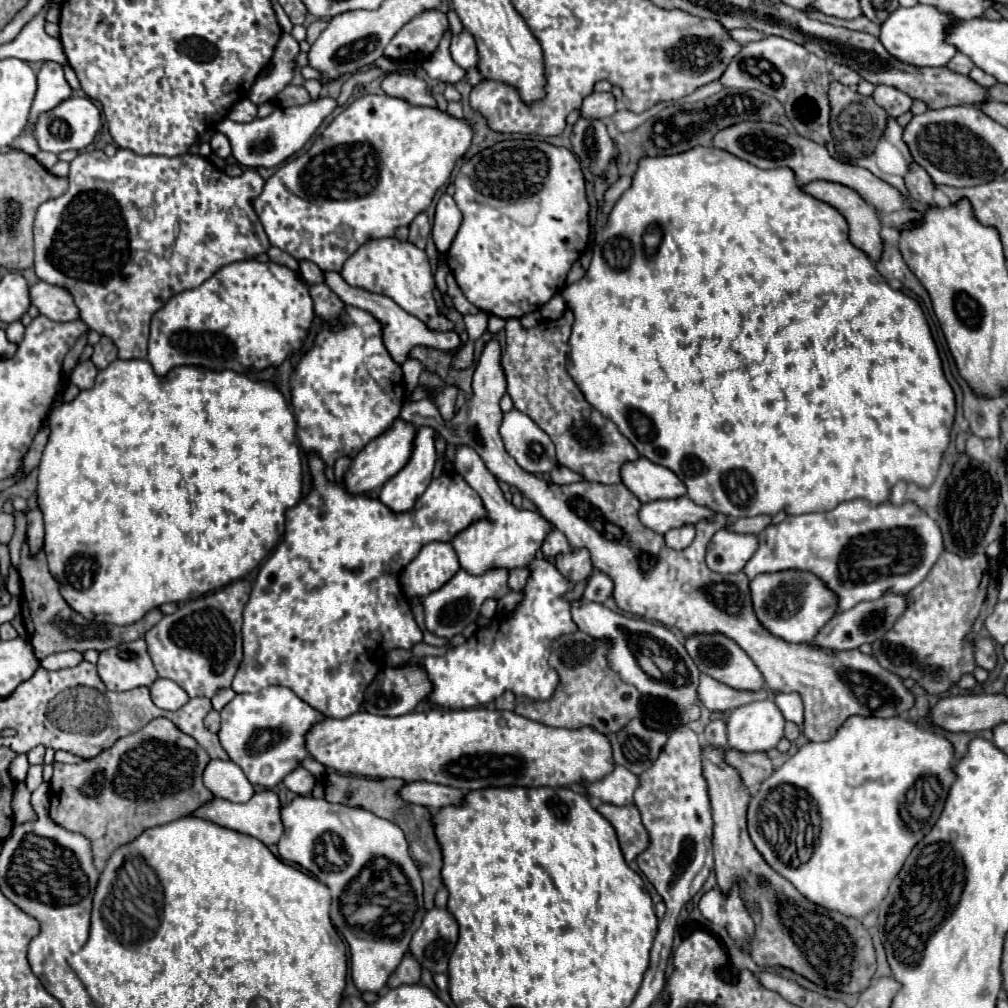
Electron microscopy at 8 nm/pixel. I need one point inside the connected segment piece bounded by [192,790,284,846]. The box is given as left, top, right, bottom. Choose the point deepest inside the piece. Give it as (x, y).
(259, 817)

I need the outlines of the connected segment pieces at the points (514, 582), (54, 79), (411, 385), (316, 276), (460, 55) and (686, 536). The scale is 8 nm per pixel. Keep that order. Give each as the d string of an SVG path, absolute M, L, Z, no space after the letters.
M514 568L514 570L510 570L510 578L508 578L510 590L524 590L530 574L532 574L530 568Z
M44 62L38 72L38 90L36 90L36 98L34 98L32 112L30 112L30 124L26 128L32 130L36 116L40 112L54 108L68 96L72 96L72 88L68 86L68 82L64 78L62 66L58 62Z
M406 360L402 364L402 378L404 378L404 384L406 384L406 400L408 396L414 392L414 388L418 386L418 362L416 360Z
M300 260L300 274L310 282L310 284L318 284L322 282L322 272L316 264L308 262L308 260Z
M464 28L458 36L452 36L452 42L450 42L450 54L452 54L452 60L466 70L466 76L464 80L470 82L472 86L476 86L478 82L484 80L482 72L478 70L478 44L476 44L476 38Z
M682 526L682 528L672 528L672 530L668 530L666 534L664 534L664 540L666 540L666 544L670 546L670 548L674 548L674 550L684 550L684 548L688 548L690 544L692 544L692 540L694 540L694 526Z

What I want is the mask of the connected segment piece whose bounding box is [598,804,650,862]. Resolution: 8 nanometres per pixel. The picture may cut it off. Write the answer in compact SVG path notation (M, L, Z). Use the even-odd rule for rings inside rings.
M600 804L598 812L614 826L618 834L618 842L626 862L636 860L644 850L650 846L650 834L642 824L642 816L638 806L614 806L614 804Z

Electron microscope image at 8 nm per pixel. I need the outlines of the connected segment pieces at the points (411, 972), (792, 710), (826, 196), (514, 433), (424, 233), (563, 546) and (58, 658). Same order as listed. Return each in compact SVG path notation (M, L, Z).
M404 956L400 966L396 968L396 972L388 978L388 988L398 988L404 984L418 984L420 982L420 964L416 964L416 960L412 960L412 956Z
M796 692L778 694L776 696L776 706L780 708L780 712L784 714L786 720L802 726L802 722L804 722L804 708L802 708L802 700L800 700L800 696L796 696Z
M816 180L816 182L806 184L806 186L802 186L802 188L804 188L810 196L814 196L814 198L818 198L818 200L828 202L830 206L834 206L834 208L846 218L846 222L848 222L848 226L850 226L850 242L852 242L856 248L860 248L862 252L866 252L872 262L878 262L878 260L882 258L882 250L884 250L884 242L882 242L882 238L880 238L880 228L882 228L882 224L880 224L880 218L878 218L876 210L872 208L872 204L868 204L860 194L852 192L850 188L846 188L846 186L842 186L842 184L832 184L832 182Z
M516 408L504 414L500 436L506 452L528 474L546 474L558 464L548 434Z
M420 212L420 214L412 220L412 224L410 224L408 242L412 242L414 246L418 246L420 250L424 250L424 248L426 248L426 240L428 240L428 236L430 236L430 230L432 230L432 226L430 226L430 222L428 222L428 214L426 214L426 212Z
M554 528L554 530L548 534L548 540L544 540L544 544L542 544L542 554L544 554L544 558L552 560L552 558L556 558L558 554L568 554L568 552L570 552L570 544L568 544L566 536L564 536L560 530Z
M58 652L58 654L50 654L44 660L40 660L40 666L46 670L62 670L62 668L78 666L82 660L84 658L80 652Z

